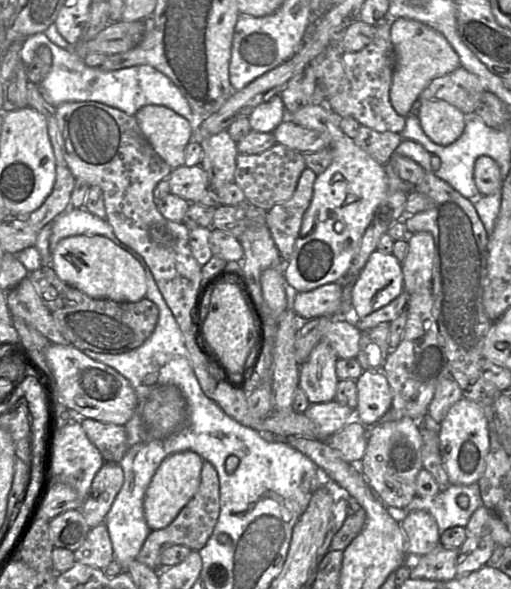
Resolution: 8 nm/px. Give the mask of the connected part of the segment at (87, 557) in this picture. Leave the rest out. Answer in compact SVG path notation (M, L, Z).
M104 523L91 528L84 543L74 551L75 562L103 570L114 560L112 543Z

